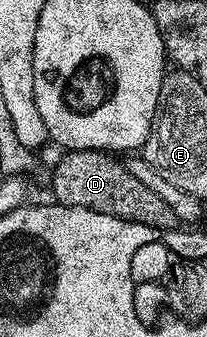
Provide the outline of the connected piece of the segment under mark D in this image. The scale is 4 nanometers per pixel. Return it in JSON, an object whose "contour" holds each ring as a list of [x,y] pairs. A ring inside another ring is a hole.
{"contour":[[[71,149],[61,154],[58,166],[54,169],[54,197],[60,205],[84,207],[157,229],[178,229],[180,222],[176,212],[164,199],[149,187],[144,187],[125,160],[117,161],[117,156],[100,149]]]}

